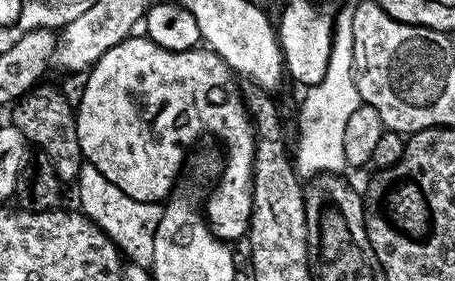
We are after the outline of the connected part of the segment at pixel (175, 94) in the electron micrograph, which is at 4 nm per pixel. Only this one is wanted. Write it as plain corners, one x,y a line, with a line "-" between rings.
131,35
126,40
116,43
116,47
104,51
104,55
85,74
85,77
86,86
82,89
82,98
76,101
76,116
78,119
76,131
78,132
78,142
80,143
82,156
92,167
96,167
97,171
100,171
100,174
104,175
105,179
108,179
109,183
114,183
116,187
124,191
125,195
131,196
132,199
165,202
175,192
174,180
177,179
178,172
182,169
182,160
188,154
186,145
191,139
192,129
194,125
204,119
206,120
206,125
214,129
213,136
226,144
226,166
223,169
221,166
220,169
222,182
219,183
218,190
207,199
206,209
204,205
206,224
214,232
215,237
219,237
220,240
227,243
234,243
237,237
245,238
247,236
250,227
250,212
252,211
252,191
250,190
250,184
252,183
252,171
254,170
254,127
250,120
250,114
246,112
246,103
242,100
242,89
240,85
234,82
236,74
234,70
229,69
224,63
221,55
212,52
209,47
199,47
197,49
189,49
183,53
173,53
172,51
164,51
164,47
152,43
150,38
145,35

